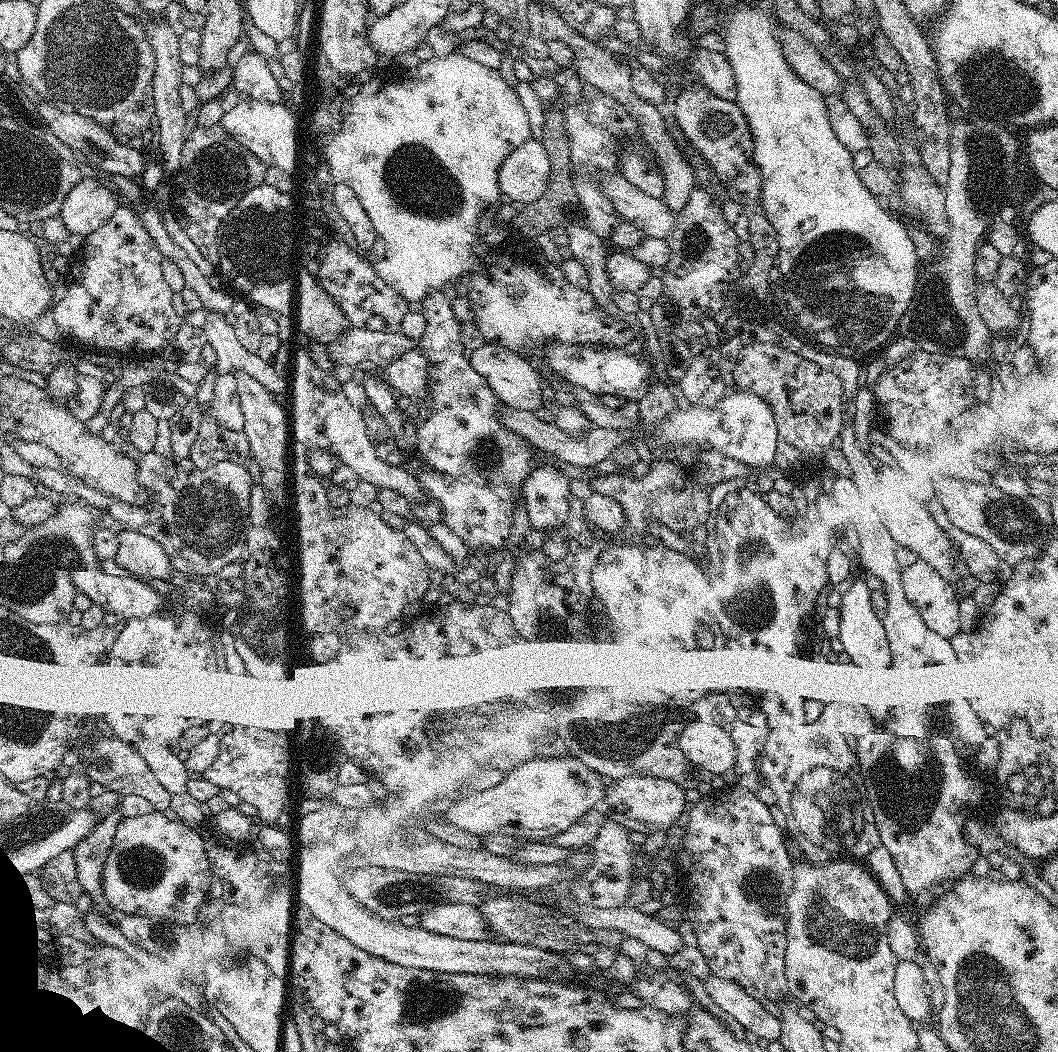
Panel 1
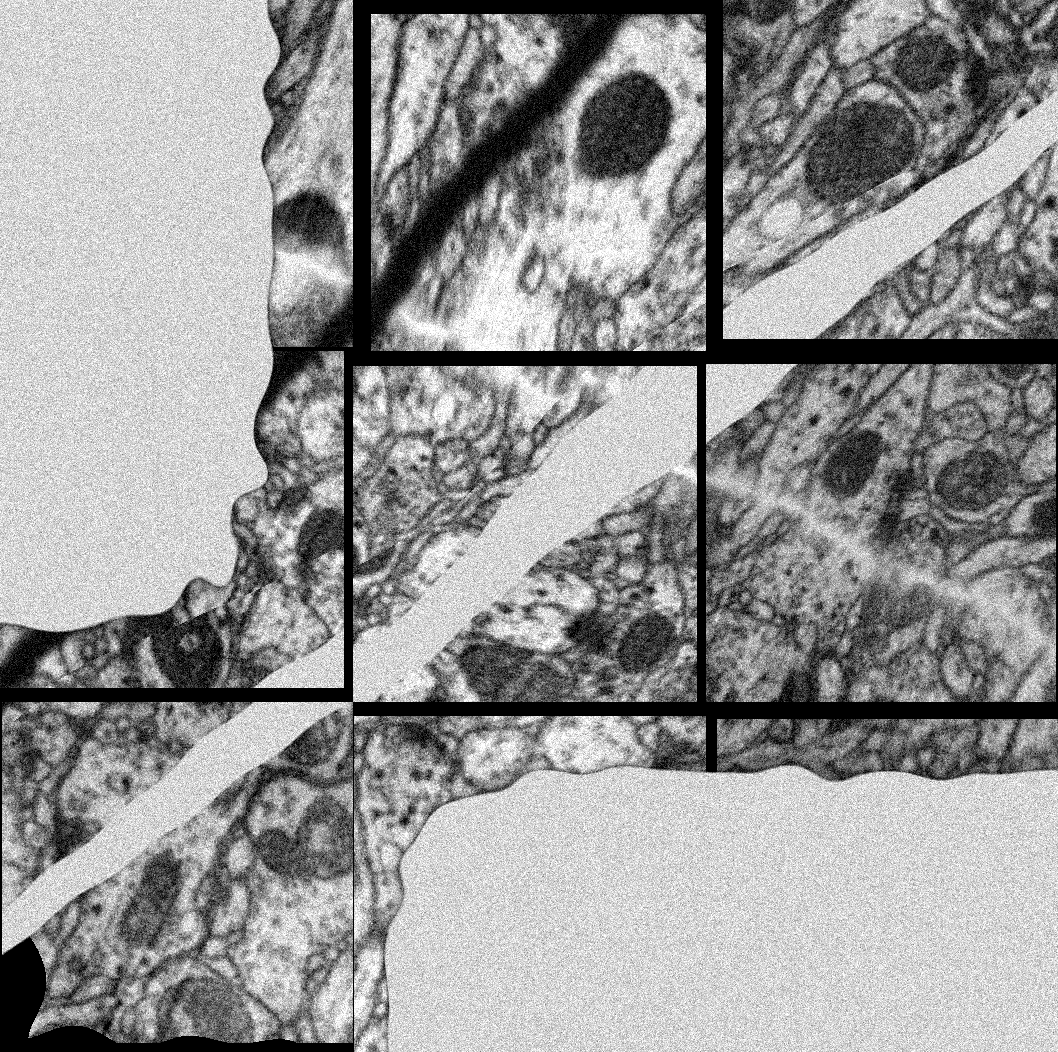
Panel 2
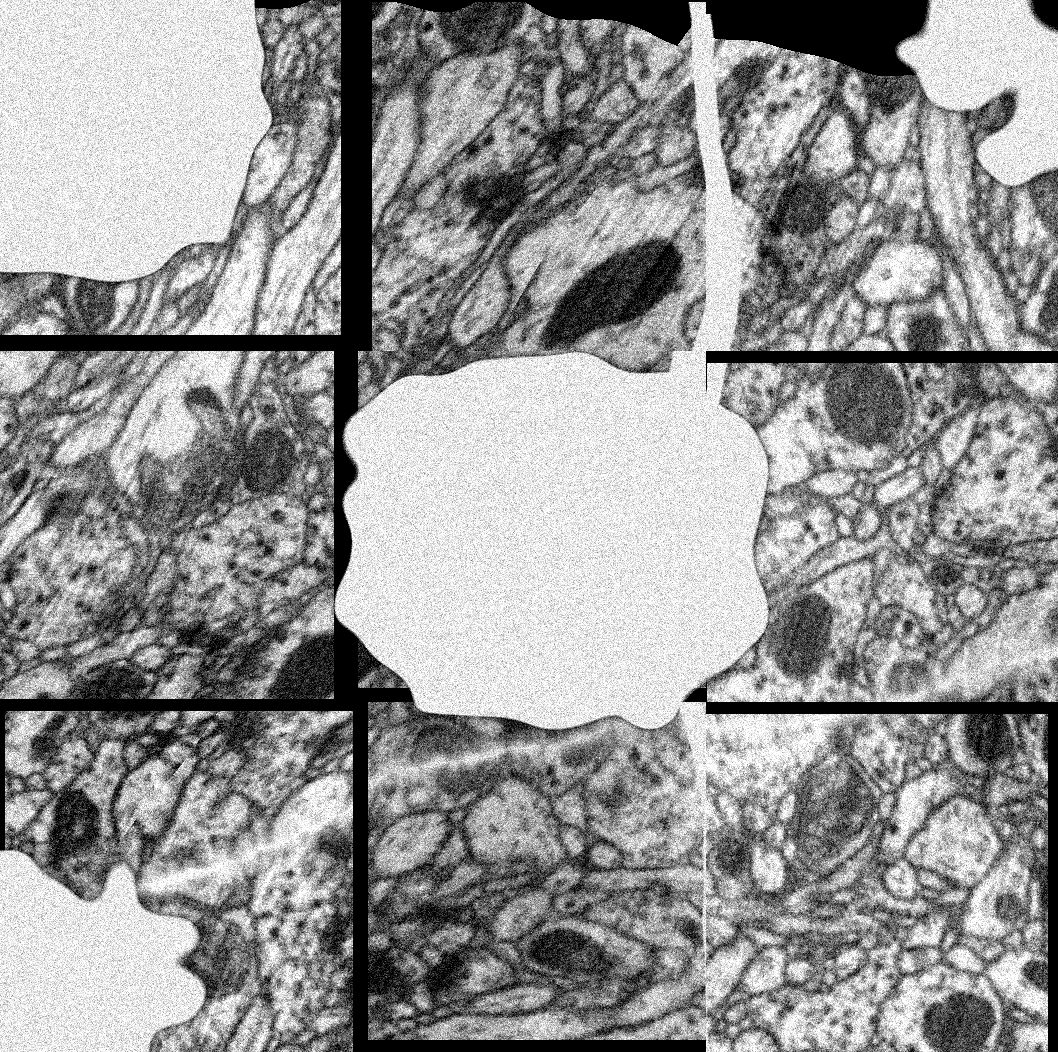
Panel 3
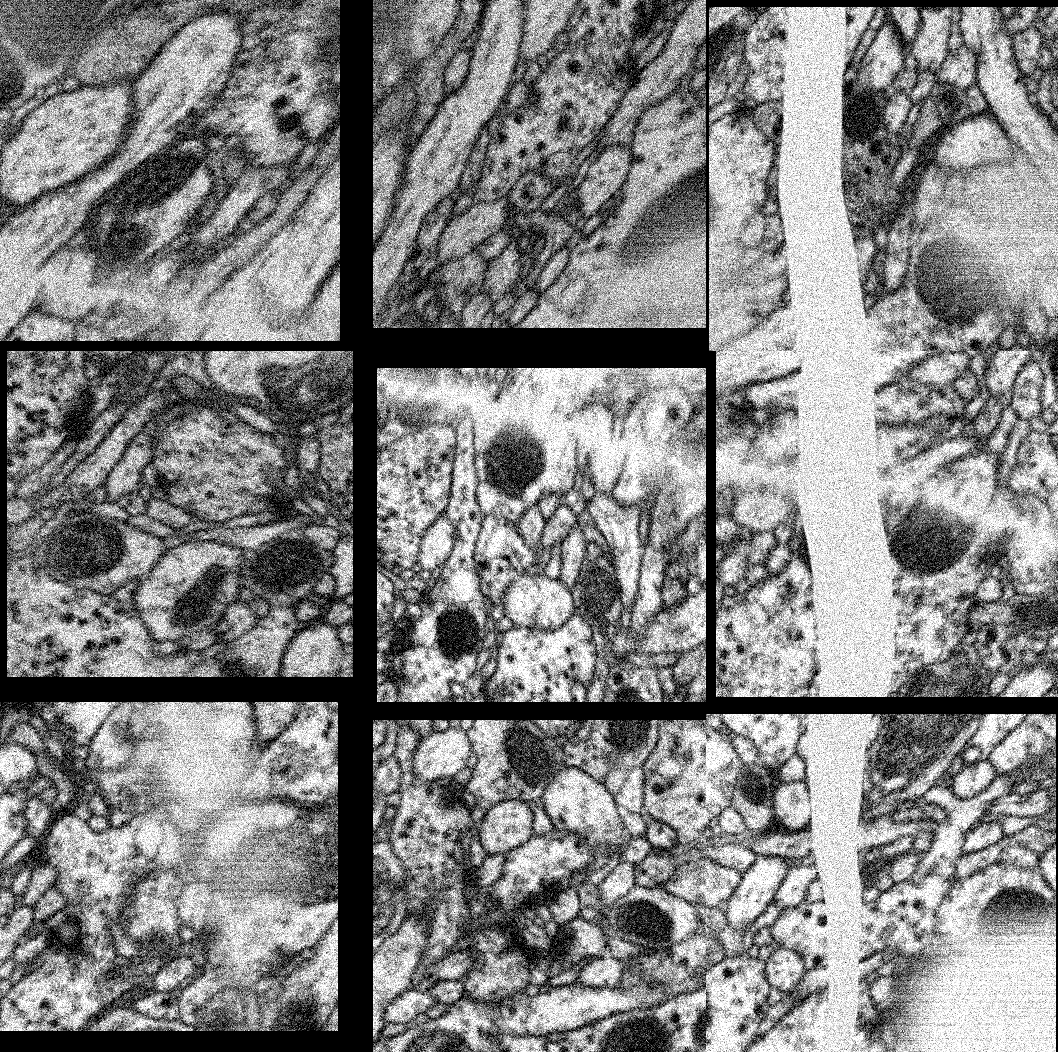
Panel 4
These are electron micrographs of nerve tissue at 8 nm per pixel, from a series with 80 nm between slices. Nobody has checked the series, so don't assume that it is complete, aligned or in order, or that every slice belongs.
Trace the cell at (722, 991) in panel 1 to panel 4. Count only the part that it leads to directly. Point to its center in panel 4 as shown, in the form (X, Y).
(416, 1002)

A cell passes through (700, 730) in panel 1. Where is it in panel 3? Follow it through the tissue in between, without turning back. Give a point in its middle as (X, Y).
(319, 802)

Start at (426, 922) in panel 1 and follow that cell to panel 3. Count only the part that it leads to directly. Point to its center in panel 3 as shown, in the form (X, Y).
(521, 999)

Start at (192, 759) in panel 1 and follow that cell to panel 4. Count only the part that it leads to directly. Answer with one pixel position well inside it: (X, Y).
(978, 777)

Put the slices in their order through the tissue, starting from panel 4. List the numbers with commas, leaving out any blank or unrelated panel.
4, 3, 2, 1

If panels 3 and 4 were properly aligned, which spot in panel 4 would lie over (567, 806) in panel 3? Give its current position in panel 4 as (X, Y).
(622, 794)

